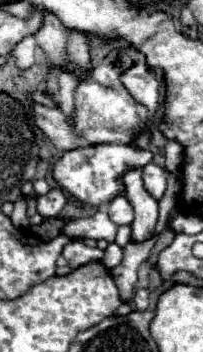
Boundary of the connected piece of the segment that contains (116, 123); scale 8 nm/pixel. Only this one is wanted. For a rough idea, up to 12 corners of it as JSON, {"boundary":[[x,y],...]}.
{"boundary":[[111,50],[75,92],[75,134],[131,144],[147,110],[119,76],[135,60]]}

